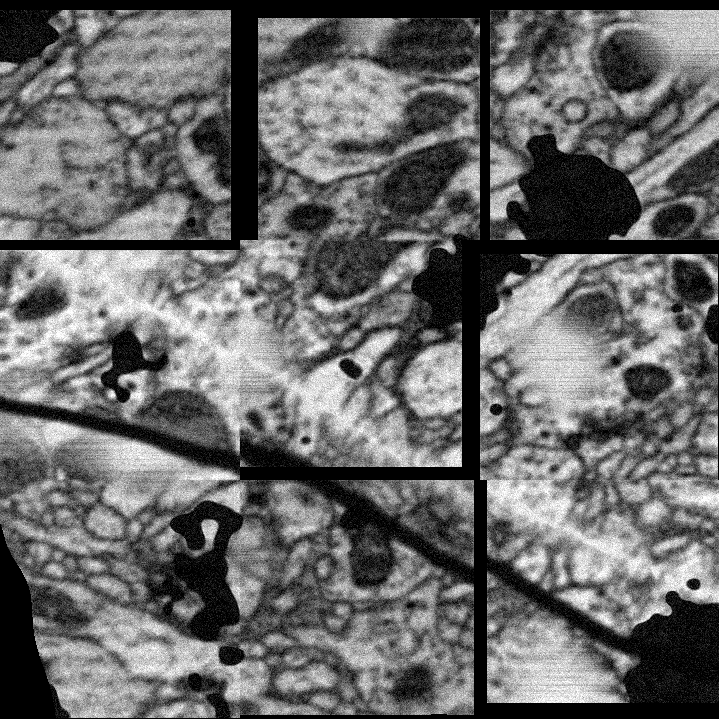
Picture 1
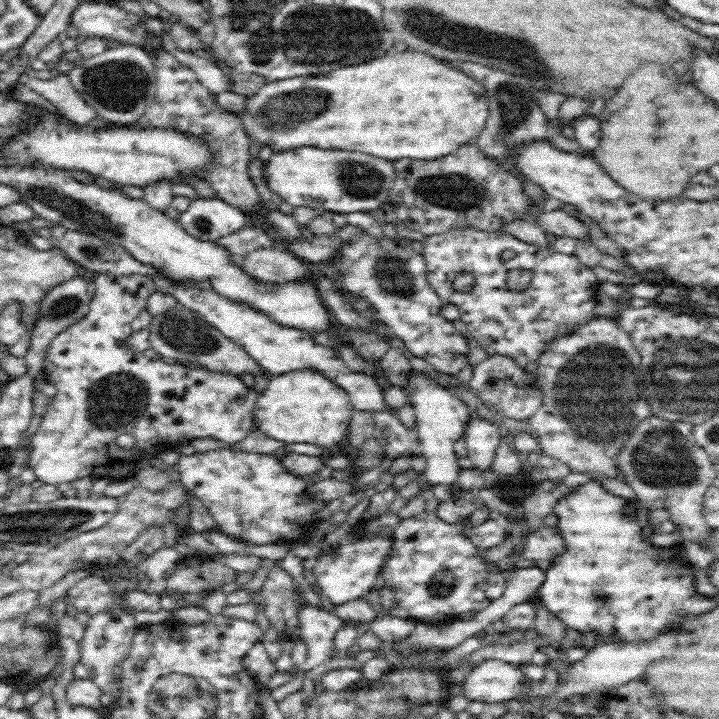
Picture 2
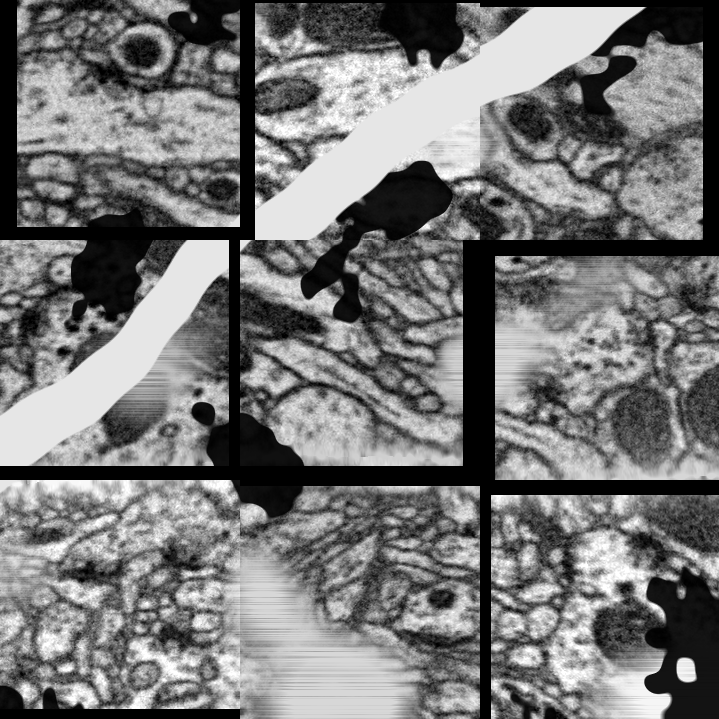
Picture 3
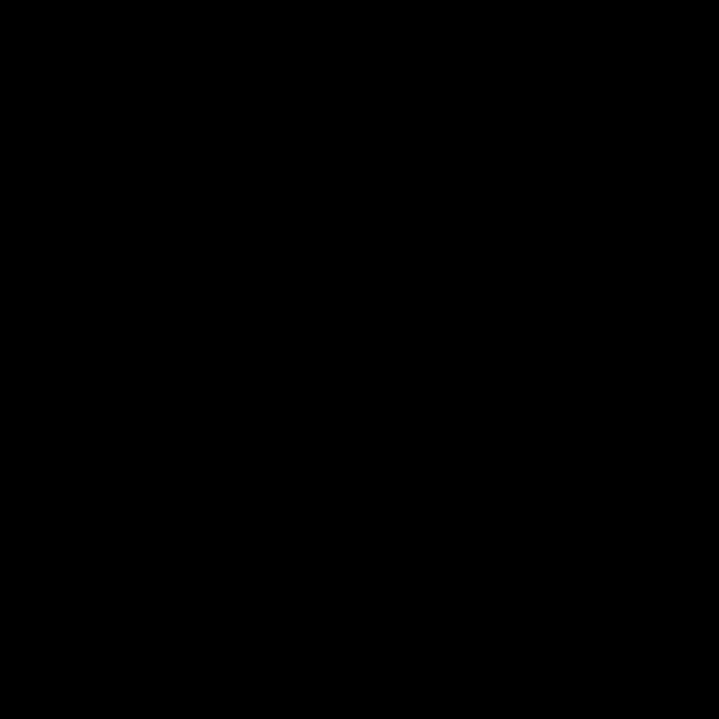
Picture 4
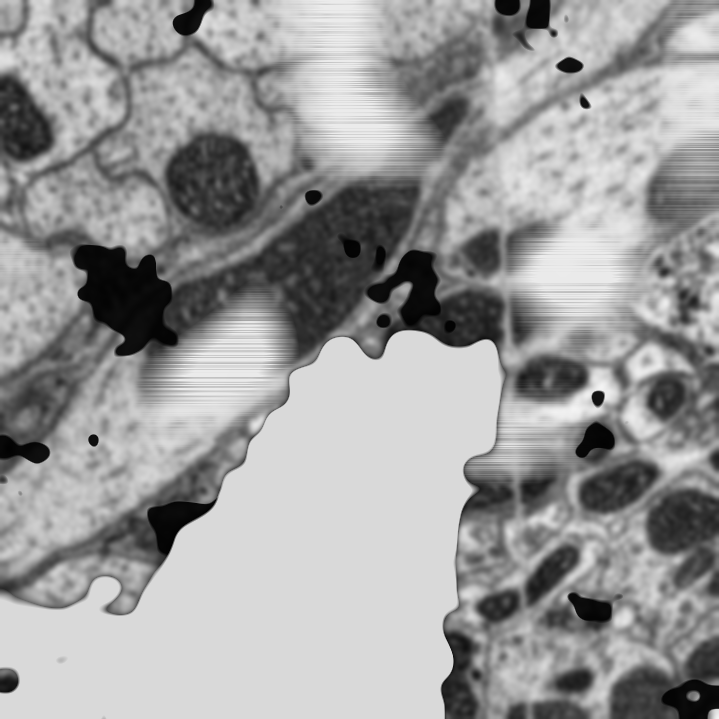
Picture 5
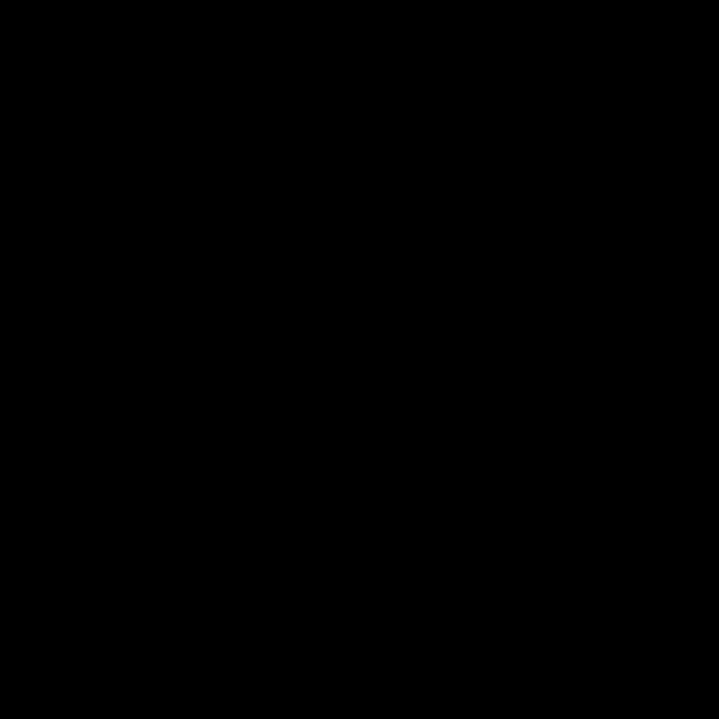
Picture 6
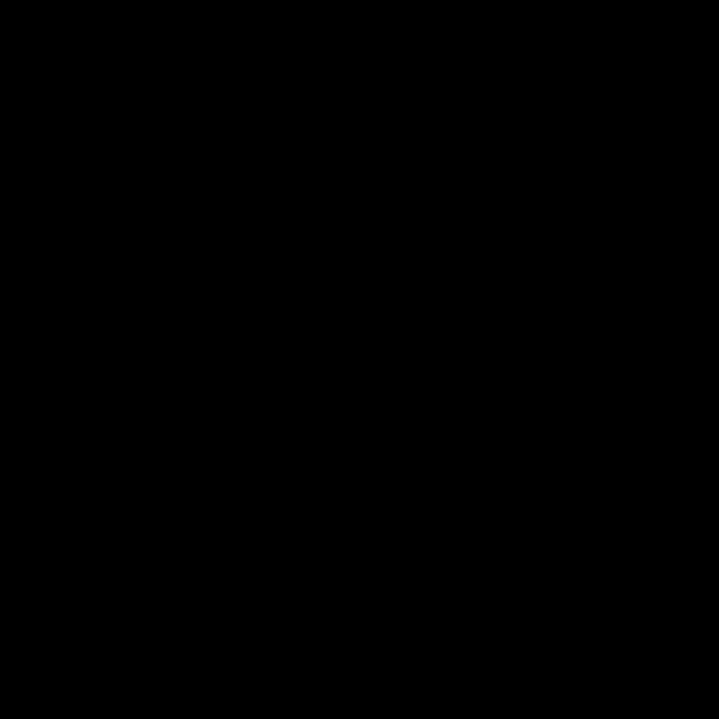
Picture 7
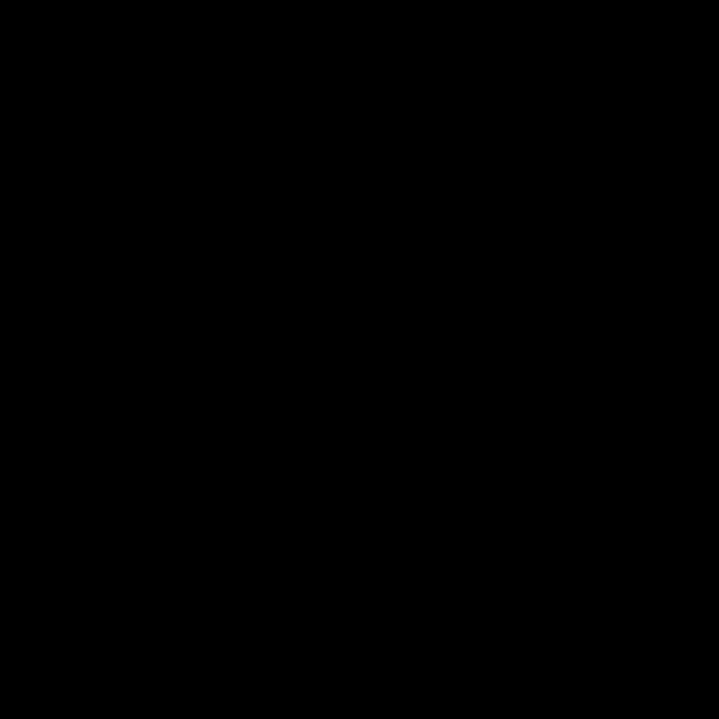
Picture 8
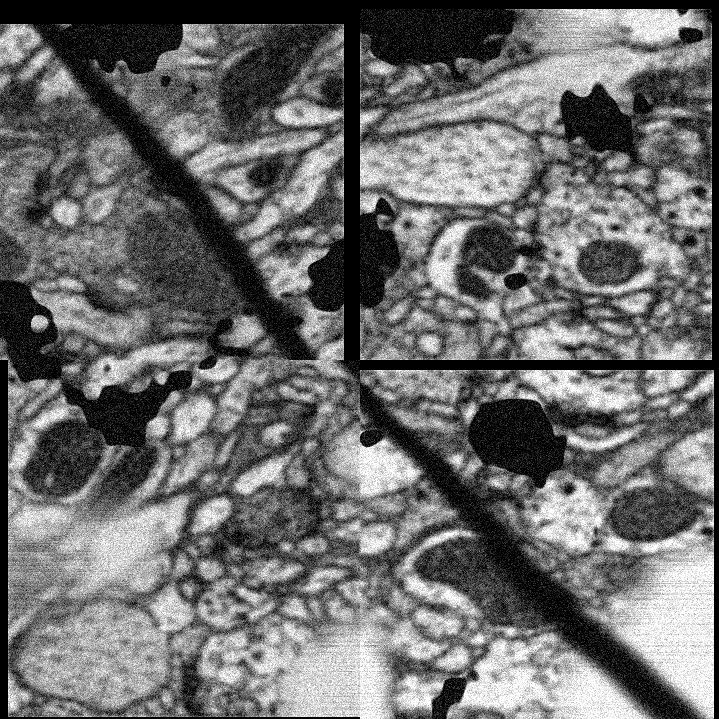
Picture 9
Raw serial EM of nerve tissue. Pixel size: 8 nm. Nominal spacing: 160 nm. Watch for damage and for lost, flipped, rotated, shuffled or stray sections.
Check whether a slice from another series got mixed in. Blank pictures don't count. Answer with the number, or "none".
5

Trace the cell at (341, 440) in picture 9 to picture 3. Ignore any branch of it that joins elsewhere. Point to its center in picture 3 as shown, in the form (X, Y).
(319, 422)

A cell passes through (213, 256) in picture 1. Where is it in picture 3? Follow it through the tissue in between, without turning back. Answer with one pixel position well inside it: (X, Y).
(642, 282)

